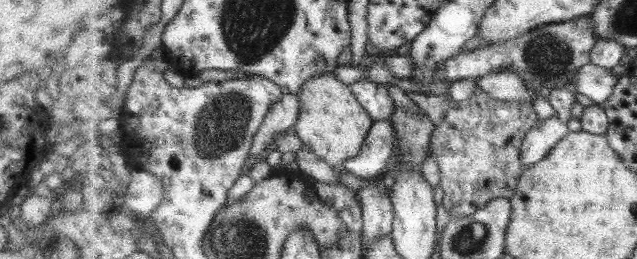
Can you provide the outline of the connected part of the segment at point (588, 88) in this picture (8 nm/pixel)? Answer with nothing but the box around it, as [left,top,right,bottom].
[572,63,620,105]

